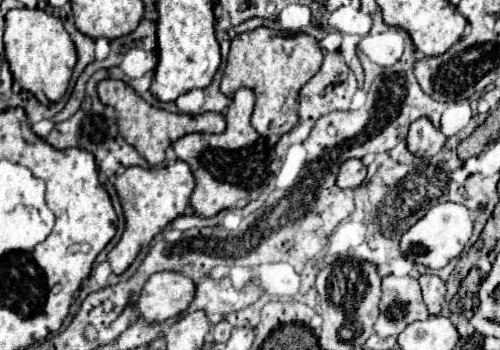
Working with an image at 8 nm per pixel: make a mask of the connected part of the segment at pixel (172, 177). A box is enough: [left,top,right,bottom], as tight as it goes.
[107,160,195,274]

